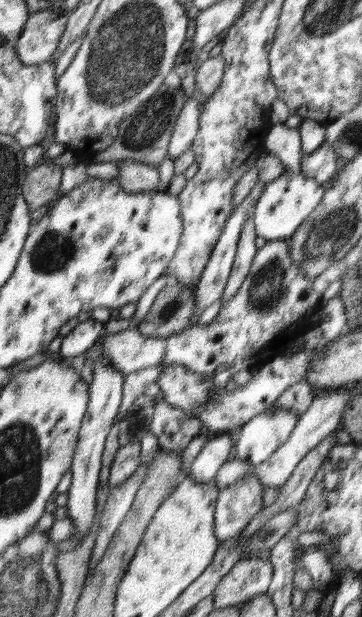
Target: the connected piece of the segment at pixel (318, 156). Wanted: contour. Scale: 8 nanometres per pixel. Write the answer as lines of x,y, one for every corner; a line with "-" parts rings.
322,142
318,149
311,151
309,154
305,153
301,161
302,173
322,185
328,185
331,177
334,177
338,169
336,154
329,143

